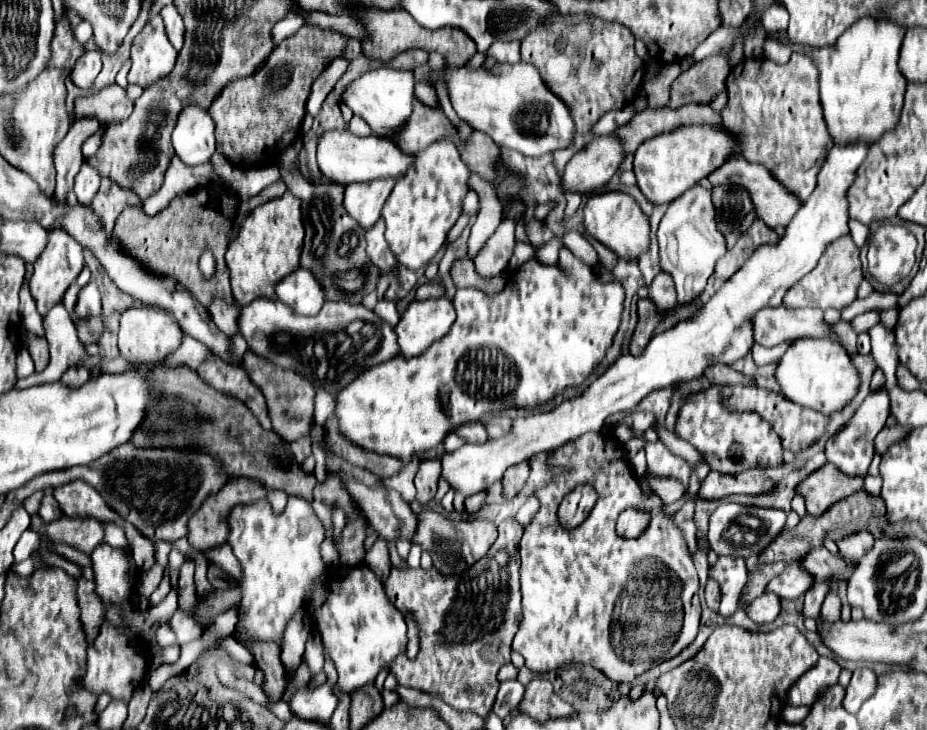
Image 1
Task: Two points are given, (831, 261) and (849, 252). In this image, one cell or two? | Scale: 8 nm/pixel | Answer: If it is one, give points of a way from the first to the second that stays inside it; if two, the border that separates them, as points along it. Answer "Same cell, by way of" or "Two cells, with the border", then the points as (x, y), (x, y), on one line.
Same cell, by way of (840, 258)

